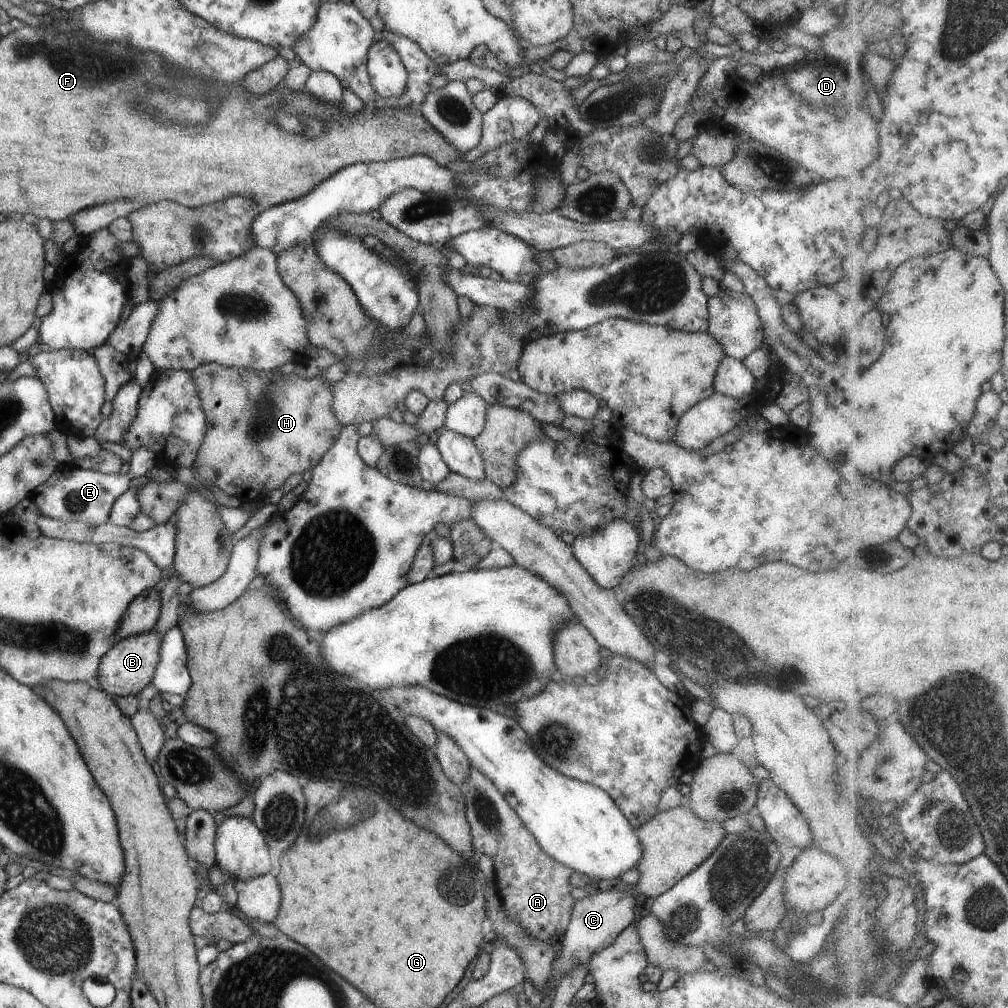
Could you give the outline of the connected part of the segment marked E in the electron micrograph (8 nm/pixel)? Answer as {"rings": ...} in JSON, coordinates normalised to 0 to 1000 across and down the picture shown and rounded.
{"rings":[[[58,460],[46,478],[39,479],[28,491],[37,508],[61,518],[74,517],[88,522],[105,518],[111,498],[129,483],[132,474],[127,471],[106,470],[83,465],[73,460]]]}

